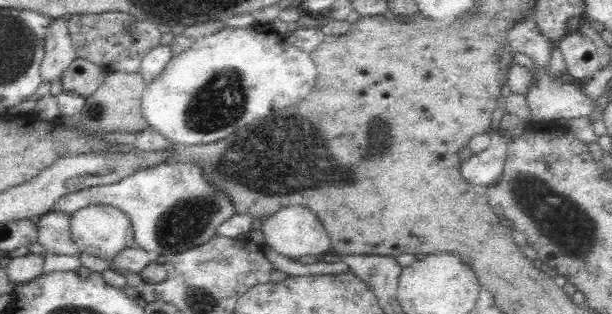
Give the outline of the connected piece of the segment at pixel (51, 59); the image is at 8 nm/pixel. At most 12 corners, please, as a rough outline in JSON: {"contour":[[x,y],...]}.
{"contour":[[51,19],[45,53],[41,82],[62,76],[75,57],[68,25]]}

